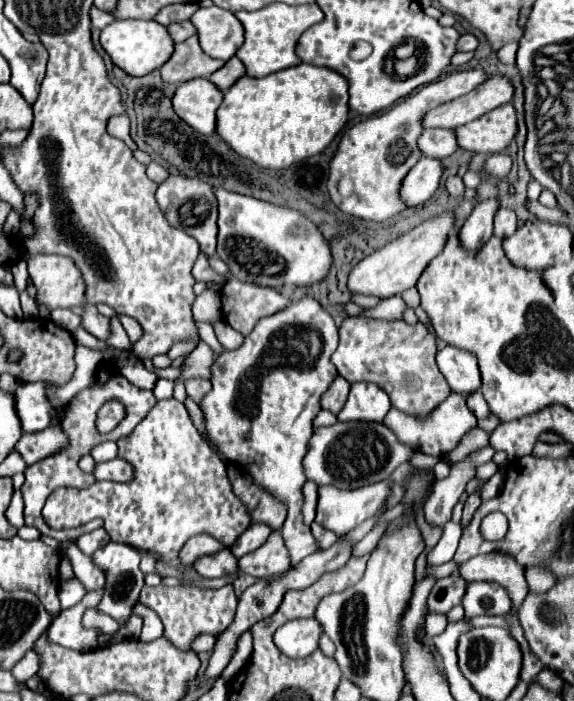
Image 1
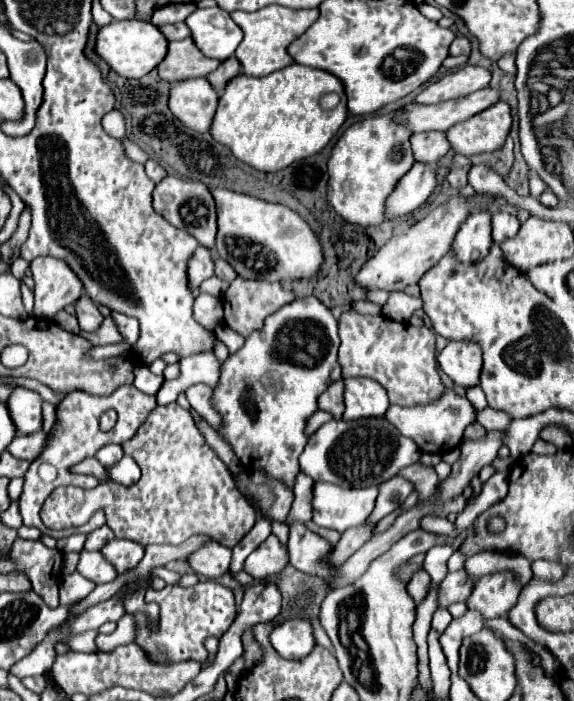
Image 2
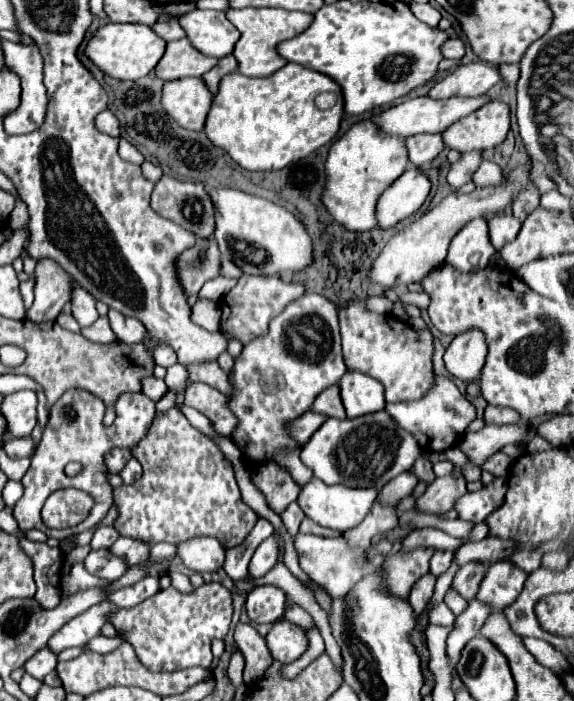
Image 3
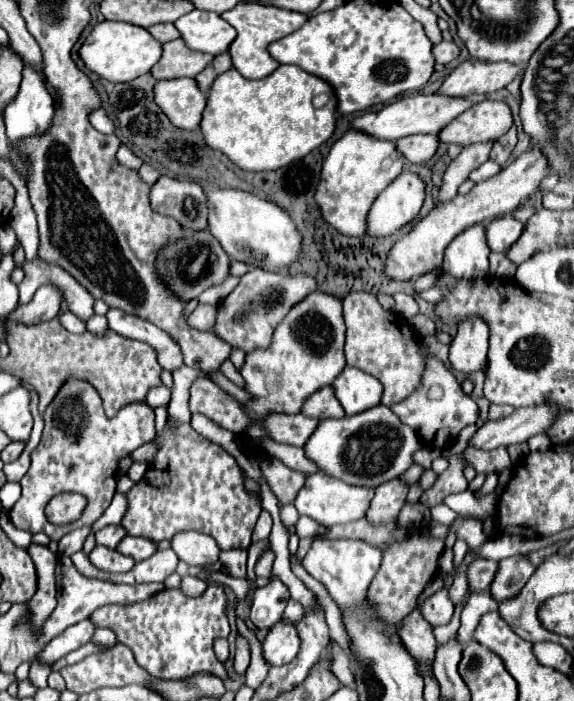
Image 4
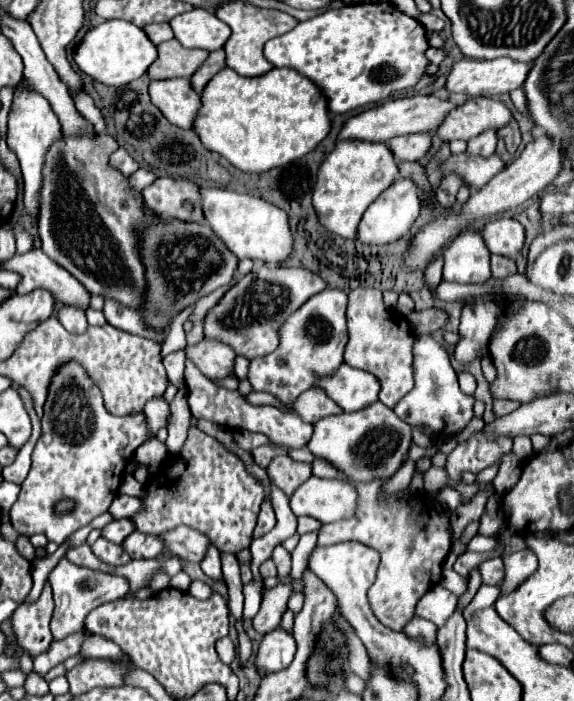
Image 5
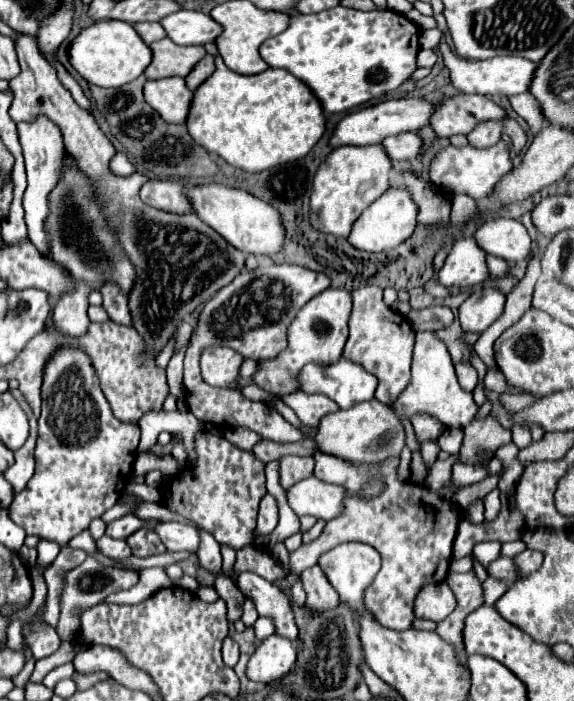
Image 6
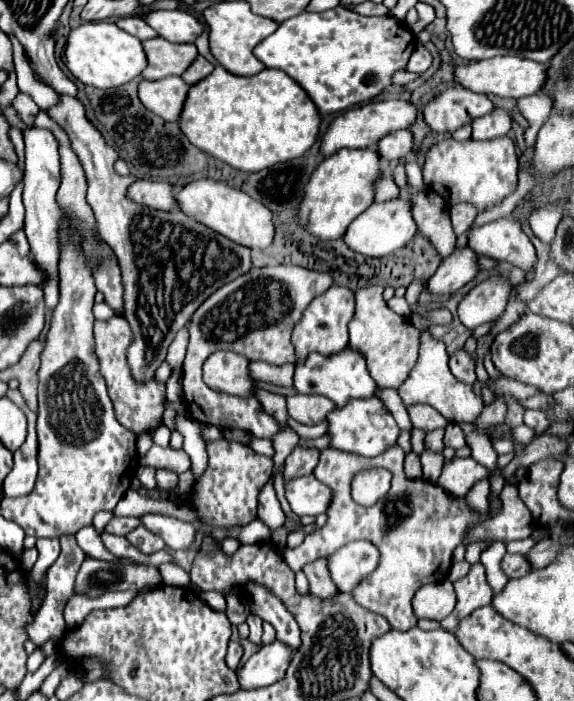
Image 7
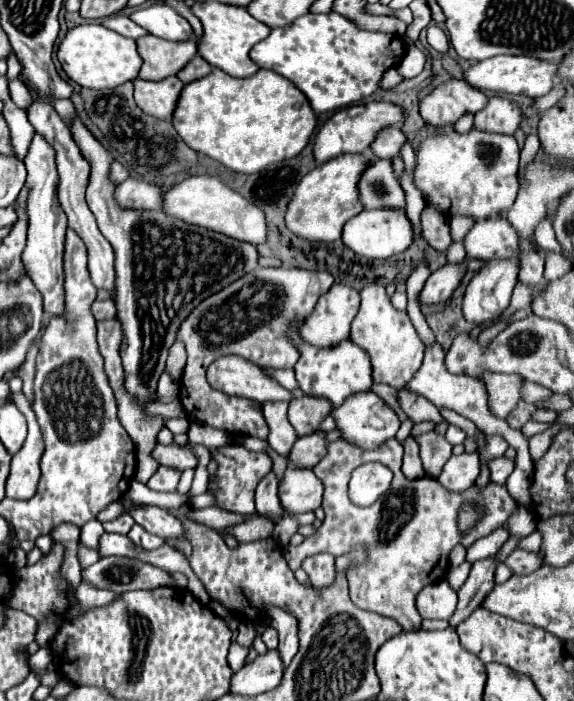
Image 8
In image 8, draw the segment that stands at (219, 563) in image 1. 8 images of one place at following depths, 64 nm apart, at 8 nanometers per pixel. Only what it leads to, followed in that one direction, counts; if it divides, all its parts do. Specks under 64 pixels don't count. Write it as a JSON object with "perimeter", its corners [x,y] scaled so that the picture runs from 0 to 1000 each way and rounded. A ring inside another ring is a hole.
{"perimeter":[[[251,722],[251,725],[226,728],[226,736],[237,742],[237,748],[254,753],[261,762],[272,762],[272,765],[279,765],[279,767],[286,767],[293,773],[300,773],[300,770],[324,770],[317,745],[307,742],[286,725]]]}

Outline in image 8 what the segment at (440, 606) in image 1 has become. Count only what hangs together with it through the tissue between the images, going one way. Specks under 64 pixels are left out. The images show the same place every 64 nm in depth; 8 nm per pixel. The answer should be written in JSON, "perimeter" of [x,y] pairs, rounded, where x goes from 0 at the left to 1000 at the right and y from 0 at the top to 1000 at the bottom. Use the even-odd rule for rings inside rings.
{"perimeter":[[[899,785],[892,787],[878,805],[892,813],[895,822],[913,822],[913,819],[927,819],[941,805],[941,793],[934,793],[934,787],[916,787],[916,785]]]}

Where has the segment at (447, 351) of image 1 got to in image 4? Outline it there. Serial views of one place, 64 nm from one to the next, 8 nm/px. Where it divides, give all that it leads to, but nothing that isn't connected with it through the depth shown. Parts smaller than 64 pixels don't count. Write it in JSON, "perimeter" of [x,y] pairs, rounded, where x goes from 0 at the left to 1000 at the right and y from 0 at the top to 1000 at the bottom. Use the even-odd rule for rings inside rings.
{"perimeter":[[[808,456],[798,465],[798,476],[784,491],[780,514],[794,531],[822,534],[840,528],[850,502],[850,465],[843,456]]]}

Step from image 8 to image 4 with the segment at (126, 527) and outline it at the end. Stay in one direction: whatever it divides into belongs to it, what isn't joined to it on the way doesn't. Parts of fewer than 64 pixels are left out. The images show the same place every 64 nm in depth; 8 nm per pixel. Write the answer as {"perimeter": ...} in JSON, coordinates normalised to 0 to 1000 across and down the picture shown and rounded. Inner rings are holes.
{"perimeter":[[[185,750],[178,753],[174,759],[167,759],[167,776],[178,776],[178,779],[188,779],[188,782],[202,782],[202,776],[220,765],[216,753],[206,750]]]}

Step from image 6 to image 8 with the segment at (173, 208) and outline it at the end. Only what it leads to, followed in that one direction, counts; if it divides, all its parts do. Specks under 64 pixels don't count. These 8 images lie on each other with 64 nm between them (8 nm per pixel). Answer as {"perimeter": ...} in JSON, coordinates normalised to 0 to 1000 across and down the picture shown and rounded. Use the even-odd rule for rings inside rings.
{"perimeter":[[[223,254],[213,262],[206,262],[202,285],[209,294],[237,300],[282,300],[286,294],[282,265],[237,254]]]}

